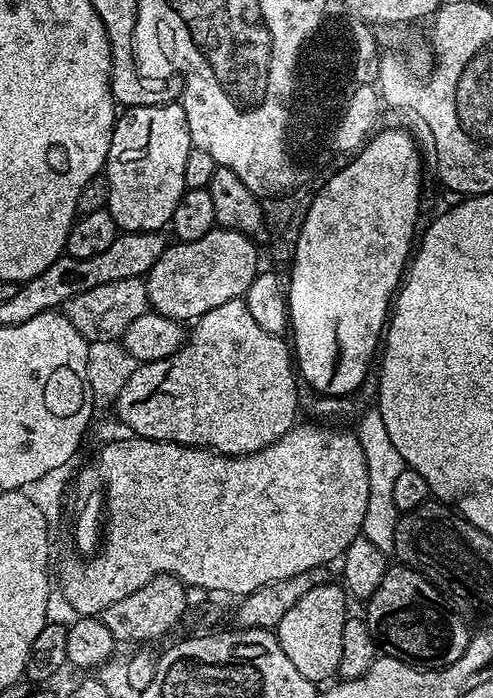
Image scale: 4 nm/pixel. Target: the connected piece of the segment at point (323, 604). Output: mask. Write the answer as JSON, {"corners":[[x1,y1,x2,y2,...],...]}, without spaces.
{"corners":[[332,583,319,584,314,590,302,594,274,629,276,640,282,650,286,650,286,658,294,662,302,678,313,682,331,681,339,673,342,662,342,626,350,615,350,600,339,583]]}

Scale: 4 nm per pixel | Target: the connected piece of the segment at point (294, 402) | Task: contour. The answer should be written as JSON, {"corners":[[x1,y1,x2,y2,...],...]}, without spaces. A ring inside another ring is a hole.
{"corners":[[241,298,226,302,223,306,214,306,214,310,202,314,199,320,191,325,190,339,174,354,170,354,170,358,162,358,158,362,140,364,136,367,114,402,116,402,116,412,120,415,121,422,129,428,127,430,129,433,137,437,168,440,172,444,185,444,187,448,210,448,221,456,249,456,278,442,278,438,282,438,297,423,296,407,299,406,300,400,296,397,296,380,298,384,298,372,294,367,294,356,289,345,281,337,266,334,266,330,262,330,262,326,254,322,246,302]]}

